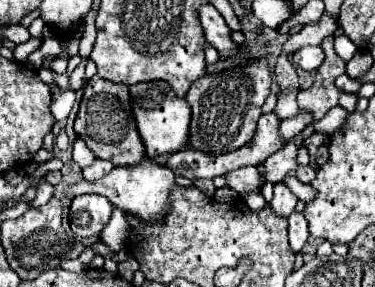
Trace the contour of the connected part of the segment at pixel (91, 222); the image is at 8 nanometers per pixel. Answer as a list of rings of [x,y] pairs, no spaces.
[[[77,195],[69,207],[71,231],[79,237],[93,237],[103,231],[113,205],[103,195]]]

